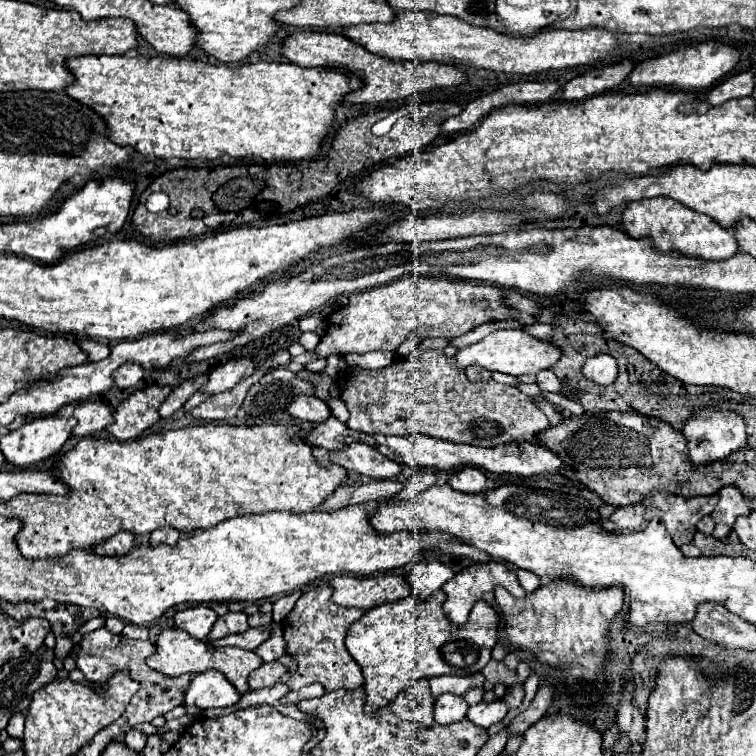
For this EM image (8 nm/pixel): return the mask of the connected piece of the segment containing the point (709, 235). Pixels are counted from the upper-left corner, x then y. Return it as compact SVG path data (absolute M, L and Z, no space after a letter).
M664 196L652 198L652 200L638 200L636 204L628 204L622 214L622 224L626 232L632 238L650 238L654 246L660 252L672 252L678 250L692 258L702 260L726 260L738 252L736 236L716 224L710 216L704 216L700 212L692 212L690 208L684 208L676 200L668 200Z

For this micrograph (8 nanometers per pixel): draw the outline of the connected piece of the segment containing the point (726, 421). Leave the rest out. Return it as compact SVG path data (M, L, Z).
M700 408L698 412L690 414L682 428L684 436L688 438L688 452L694 464L708 464L714 460L722 460L732 452L746 446L746 426L744 418L734 410L714 410L714 408Z

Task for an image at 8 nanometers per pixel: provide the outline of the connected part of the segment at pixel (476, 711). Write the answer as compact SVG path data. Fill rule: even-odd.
M494 700L494 702L490 702L490 704L480 702L480 704L476 704L476 706L470 706L466 716L468 716L468 720L474 722L476 726L490 728L492 724L498 724L506 714L508 714L508 706L504 704L504 700Z

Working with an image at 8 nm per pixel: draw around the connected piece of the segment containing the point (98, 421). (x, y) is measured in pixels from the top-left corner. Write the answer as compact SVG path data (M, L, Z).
M88 400L76 406L74 410L76 426L74 426L74 436L76 438L86 438L86 436L96 436L100 430L112 424L112 410L106 402L102 400Z

